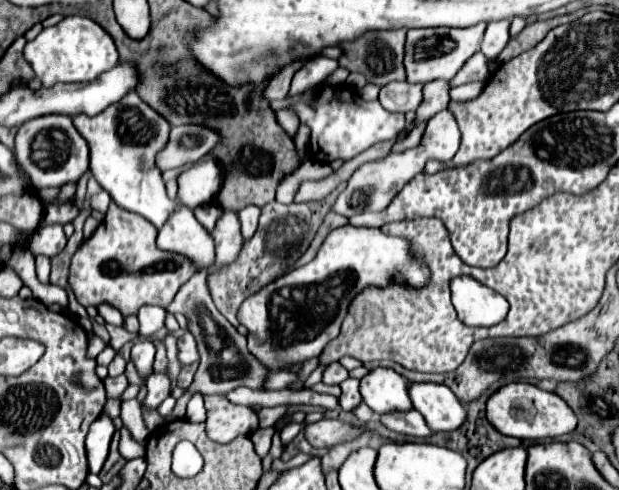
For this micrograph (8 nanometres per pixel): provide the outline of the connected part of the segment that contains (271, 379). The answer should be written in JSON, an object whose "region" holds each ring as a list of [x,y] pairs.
{"region":[[[277,371],[277,373],[269,373],[267,375],[267,389],[285,389],[291,381],[295,381],[297,375],[291,371]]]}

